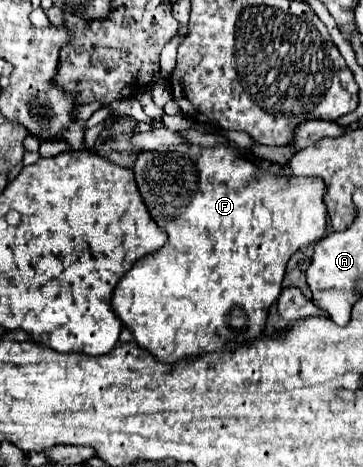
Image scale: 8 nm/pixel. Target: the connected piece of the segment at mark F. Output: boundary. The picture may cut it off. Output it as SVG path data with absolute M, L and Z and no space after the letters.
M177 145L177 147L171 147L171 153L141 151L141 153L137 153L137 159L133 163L133 173L135 173L139 193L141 193L151 217L169 235L167 245L163 245L159 251L153 251L153 253L141 257L131 267L131 271L125 273L121 283L117 283L113 299L111 299L113 311L123 321L123 325L131 329L131 333L135 335L135 341L141 347L149 349L157 359L161 359L165 363L175 363L177 359L183 359L183 357L197 357L197 355L211 353L211 351L223 351L223 349L227 349L227 343L237 345L237 343L249 341L253 337L259 337L263 327L265 327L267 311L277 301L277 297L281 293L281 281L283 281L285 265L287 265L289 257L299 247L315 243L315 241L325 237L325 229L327 229L327 207L323 201L325 199L325 181L317 179L317 177L271 175L271 173L263 171L255 161L247 159L237 147L231 147L231 145L217 145L211 149L201 149L195 145Z

